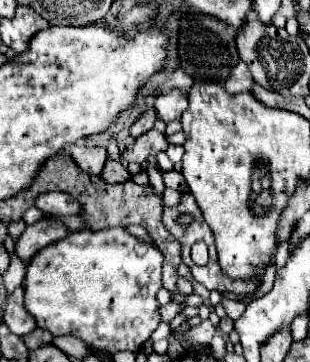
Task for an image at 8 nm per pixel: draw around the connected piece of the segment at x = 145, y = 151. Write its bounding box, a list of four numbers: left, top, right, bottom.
[122,128,168,164]

